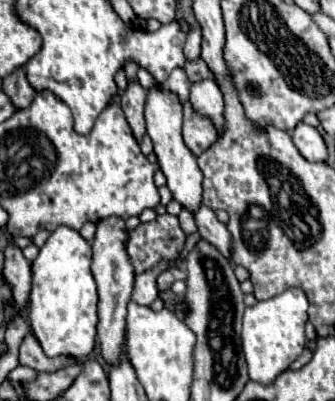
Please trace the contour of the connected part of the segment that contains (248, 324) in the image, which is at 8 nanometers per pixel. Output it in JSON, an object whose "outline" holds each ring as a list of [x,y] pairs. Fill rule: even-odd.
{"outline":[[[289,288],[279,296],[257,302],[245,310],[243,316],[243,354],[249,364],[249,378],[261,384],[271,384],[283,370],[295,362],[305,348],[305,322],[307,322],[307,296],[301,288]]]}

